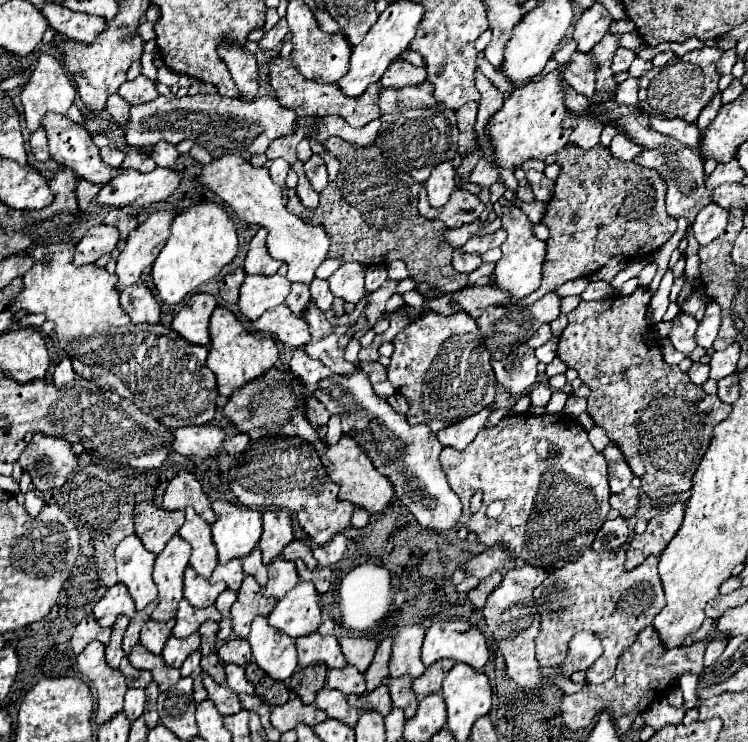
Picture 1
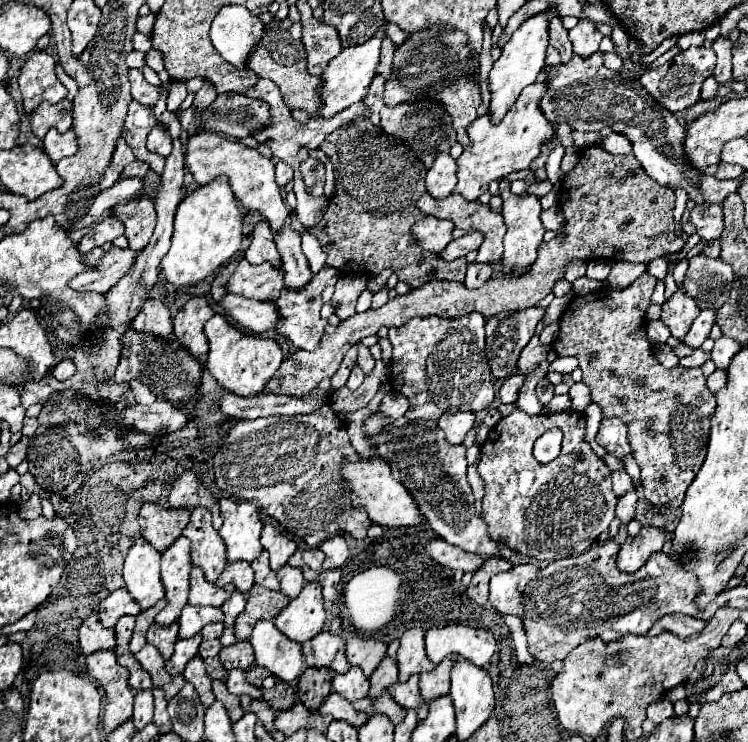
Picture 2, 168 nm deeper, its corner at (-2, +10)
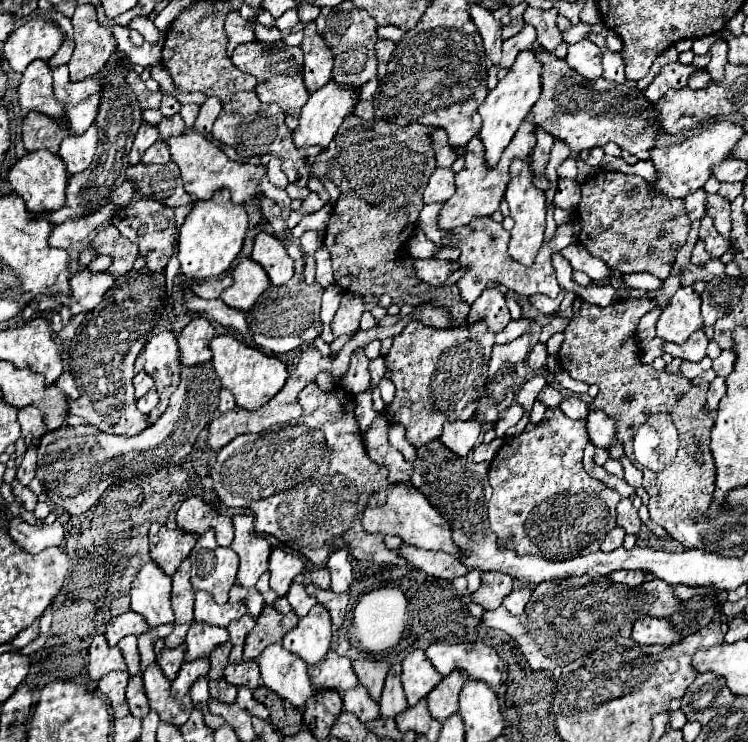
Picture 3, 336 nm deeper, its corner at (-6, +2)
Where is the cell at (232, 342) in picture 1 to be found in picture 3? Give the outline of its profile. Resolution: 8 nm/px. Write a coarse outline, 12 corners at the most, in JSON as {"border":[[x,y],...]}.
{"border":[[215,336],[209,348],[237,406],[259,410],[289,376],[279,358]]}

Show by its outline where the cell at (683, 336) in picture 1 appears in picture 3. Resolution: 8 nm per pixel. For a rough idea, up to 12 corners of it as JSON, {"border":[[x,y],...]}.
{"border":[[679,288],[657,320],[657,336],[683,344],[703,328],[701,298]]}

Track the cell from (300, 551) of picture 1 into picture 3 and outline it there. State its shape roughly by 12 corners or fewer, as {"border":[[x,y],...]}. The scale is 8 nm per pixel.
{"border":[[327,568],[303,572],[295,582],[329,588]]}

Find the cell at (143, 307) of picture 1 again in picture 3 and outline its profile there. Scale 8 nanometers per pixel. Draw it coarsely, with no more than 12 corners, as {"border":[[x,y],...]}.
{"border":[[171,330],[153,334],[135,368],[151,374],[165,412],[179,384],[179,346]]}

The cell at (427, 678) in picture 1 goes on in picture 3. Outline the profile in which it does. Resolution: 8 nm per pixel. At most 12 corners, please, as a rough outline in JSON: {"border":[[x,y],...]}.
{"border":[[453,670],[427,694],[429,712],[437,720],[455,714],[457,696],[469,678]]}

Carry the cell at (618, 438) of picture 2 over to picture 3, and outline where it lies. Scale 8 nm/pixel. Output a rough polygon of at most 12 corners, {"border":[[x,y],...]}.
{"border":[[601,410],[589,412],[589,440],[609,450],[615,420]]}

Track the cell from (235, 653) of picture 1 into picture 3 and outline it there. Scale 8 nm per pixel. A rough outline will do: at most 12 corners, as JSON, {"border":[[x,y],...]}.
{"border":[[243,660],[225,668],[235,686],[259,686],[259,666]]}

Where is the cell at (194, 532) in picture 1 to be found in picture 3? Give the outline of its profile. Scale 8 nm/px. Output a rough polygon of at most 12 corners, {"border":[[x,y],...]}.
{"border":[[201,534],[189,554],[191,584],[227,602],[239,558]]}

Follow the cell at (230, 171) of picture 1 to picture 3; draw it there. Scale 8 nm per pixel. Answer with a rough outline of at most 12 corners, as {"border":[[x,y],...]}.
{"border":[[203,134],[169,140],[193,200],[229,188],[257,204],[267,164],[235,162]]}

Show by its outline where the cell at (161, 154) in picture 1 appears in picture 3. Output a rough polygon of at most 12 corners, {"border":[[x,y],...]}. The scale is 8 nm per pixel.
{"border":[[163,140],[149,146],[141,158],[147,164],[167,164],[171,154]]}

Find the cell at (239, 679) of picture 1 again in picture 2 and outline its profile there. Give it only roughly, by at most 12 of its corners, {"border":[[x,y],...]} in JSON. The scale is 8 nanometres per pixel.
{"border":[[243,670],[229,672],[227,690],[235,696],[261,698]]}

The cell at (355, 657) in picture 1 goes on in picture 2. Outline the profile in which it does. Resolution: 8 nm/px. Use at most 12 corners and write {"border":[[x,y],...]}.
{"border":[[351,638],[349,664],[367,678],[385,658],[387,646],[379,640]]}

